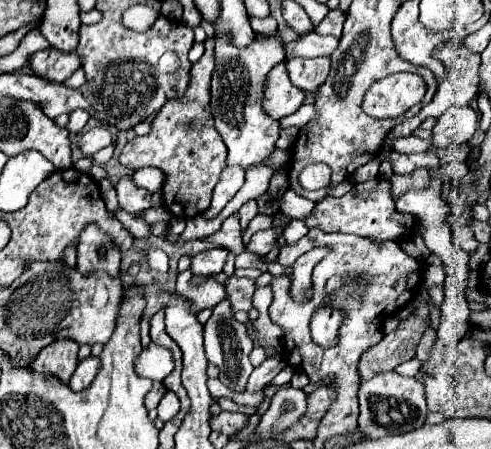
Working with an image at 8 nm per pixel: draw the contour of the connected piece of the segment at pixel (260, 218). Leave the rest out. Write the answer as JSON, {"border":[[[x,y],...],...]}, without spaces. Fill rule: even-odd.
{"border":[[[257,214],[257,217],[249,223],[247,231],[243,233],[243,245],[247,245],[251,241],[251,235],[261,231],[261,229],[269,229],[273,225],[273,217],[270,215]]]}

